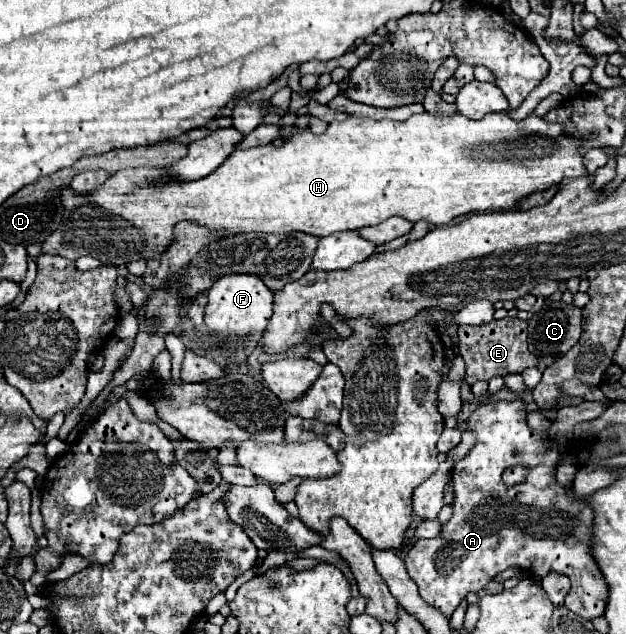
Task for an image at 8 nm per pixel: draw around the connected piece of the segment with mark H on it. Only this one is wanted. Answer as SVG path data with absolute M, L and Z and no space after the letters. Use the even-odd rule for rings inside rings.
M502 111L502 113L490 113L484 115L482 119L474 121L474 119L466 119L462 113L454 113L454 115L430 115L430 113L422 113L422 115L414 115L406 121L392 121L392 119L382 119L382 121L374 121L374 119L344 119L344 121L332 121L328 125L328 129L322 135L314 135L308 129L306 131L294 131L290 137L284 139L282 147L272 147L272 145L264 145L264 147L250 147L250 149L236 149L214 173L210 173L208 177L202 177L198 181L186 181L186 183L178 183L178 181L166 181L166 175L162 169L156 167L138 167L138 169L122 169L118 173L114 173L112 177L106 179L106 183L102 187L98 187L92 193L86 195L78 195L72 193L70 189L62 191L62 205L64 205L64 217L62 223L58 225L58 229L44 241L44 249L42 253L52 253L52 255L62 255L66 259L76 261L82 255L92 255L98 261L102 261L104 265L126 265L132 259L144 257L144 259L152 259L158 257L162 251L166 251L166 247L172 241L172 229L178 221L196 221L200 225L206 225L210 229L216 231L230 231L230 233L250 233L250 231L262 231L262 233L292 233L292 231L304 231L308 235L314 237L326 237L332 235L336 231L348 231L348 229L358 229L358 227L366 227L366 225L378 225L380 221L386 221L390 217L402 217L410 223L416 221L428 221L432 225L448 225L454 217L466 215L466 213L484 213L484 211L504 211L504 209L516 209L520 201L524 201L528 195L536 193L536 191L544 191L550 189L552 185L560 185L564 179L574 179L574 177L590 177L590 173L586 171L582 159L582 151L586 151L586 147L582 145L580 137L568 135L564 131L562 125L558 123L550 123L544 117L538 117L536 113L526 115L526 119L510 119L510 111ZM120 217L124 219L124 223L134 225L136 229L128 229L120 227Z

